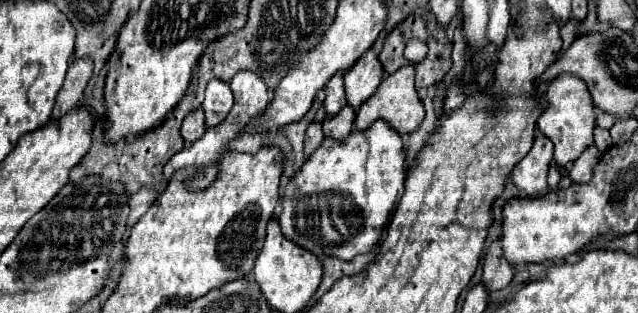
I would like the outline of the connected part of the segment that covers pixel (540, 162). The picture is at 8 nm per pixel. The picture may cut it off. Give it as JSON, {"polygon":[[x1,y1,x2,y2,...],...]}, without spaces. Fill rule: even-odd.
{"polygon":[[538,134,530,152,512,170,512,182,526,196,542,196,548,192,548,168,552,164,554,144,544,134]]}

